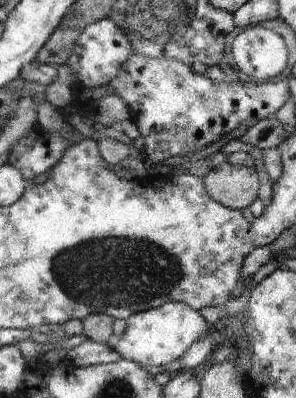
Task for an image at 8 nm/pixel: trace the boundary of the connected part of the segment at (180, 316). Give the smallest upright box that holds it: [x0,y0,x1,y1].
[114,301,208,365]

